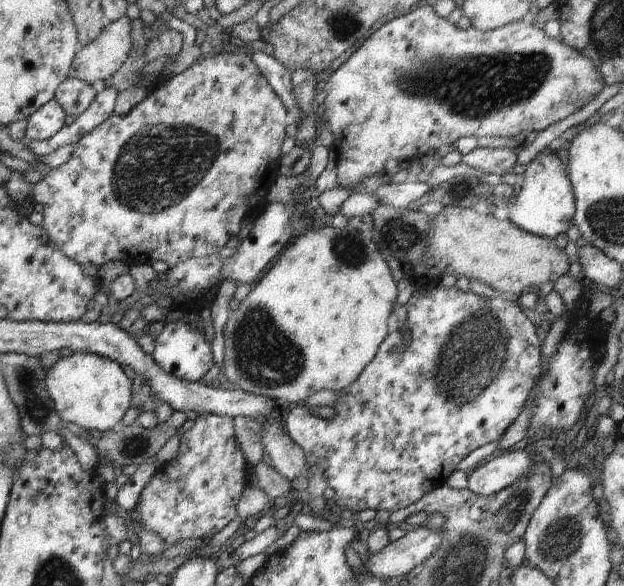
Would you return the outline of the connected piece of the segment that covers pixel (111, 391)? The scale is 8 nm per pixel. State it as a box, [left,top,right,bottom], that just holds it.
[46,353,134,435]

